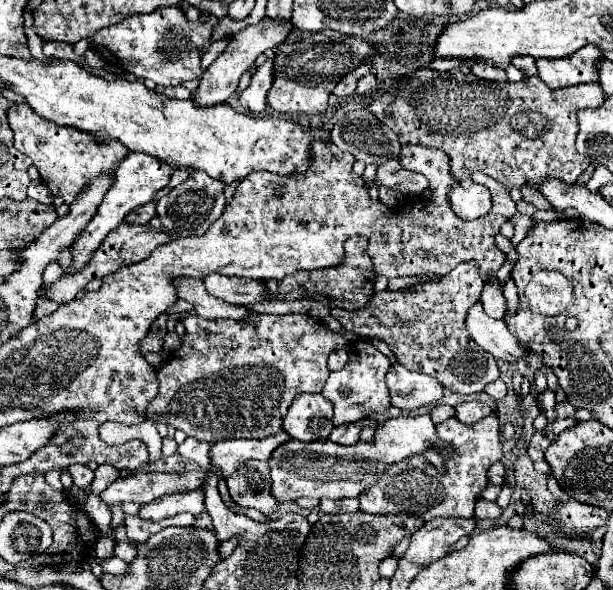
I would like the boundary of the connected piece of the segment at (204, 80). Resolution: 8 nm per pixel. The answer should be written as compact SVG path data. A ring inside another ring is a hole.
M263 19L259 25L245 27L241 33L237 33L235 41L205 69L203 77L199 79L199 87L193 93L195 105L199 105L199 107L211 107L211 105L217 105L217 103L225 103L233 95L233 91L235 91L235 87L239 83L239 77L255 63L257 55L261 55L267 49L273 49L277 43L285 41L287 35L291 33L291 29L293 29L291 23Z

